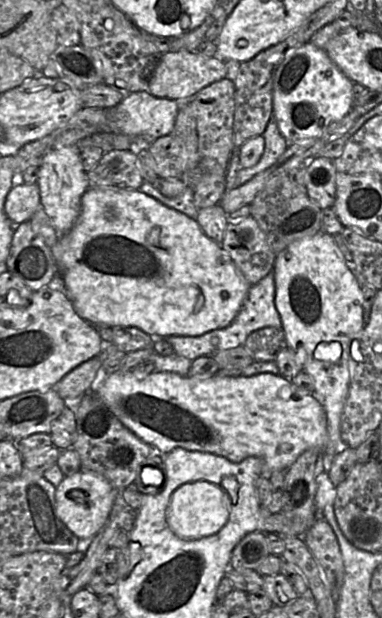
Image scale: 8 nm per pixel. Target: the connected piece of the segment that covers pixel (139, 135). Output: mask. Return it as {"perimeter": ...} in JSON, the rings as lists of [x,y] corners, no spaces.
{"perimeter":[[[148,90],[125,94],[124,98],[118,105],[112,108],[107,108],[107,132],[123,134],[130,138],[136,139],[136,147],[146,147],[148,149],[148,143],[151,144],[157,138],[171,134],[172,129],[175,125],[178,110],[179,103],[176,100],[155,97]]]}

